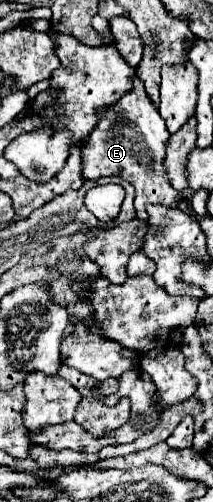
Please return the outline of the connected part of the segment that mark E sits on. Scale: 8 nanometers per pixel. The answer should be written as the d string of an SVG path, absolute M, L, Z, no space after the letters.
M133 76L133 90L123 94L113 106L97 110L97 124L91 134L85 138L85 160L83 174L87 180L97 180L101 176L121 176L131 182L135 188L135 210L137 218L145 220L145 204L163 204L163 206L181 206L185 212L191 212L187 206L179 204L181 194L165 182L165 142L169 132L165 120L153 106L151 98L145 92L139 76Z

